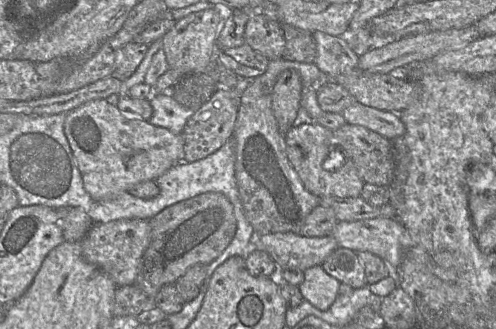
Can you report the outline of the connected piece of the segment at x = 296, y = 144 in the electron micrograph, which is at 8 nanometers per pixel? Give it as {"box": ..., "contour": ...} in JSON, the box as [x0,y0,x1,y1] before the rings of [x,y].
{"box":[285,122,364,198],"contour":[[[316,122],[292,126],[285,134],[288,160],[297,172],[304,187],[318,198],[360,197],[364,181],[359,176],[351,160],[342,162],[342,166],[336,171],[328,171],[323,167],[323,163],[329,152],[333,149],[336,150],[331,144],[331,132]]]}

